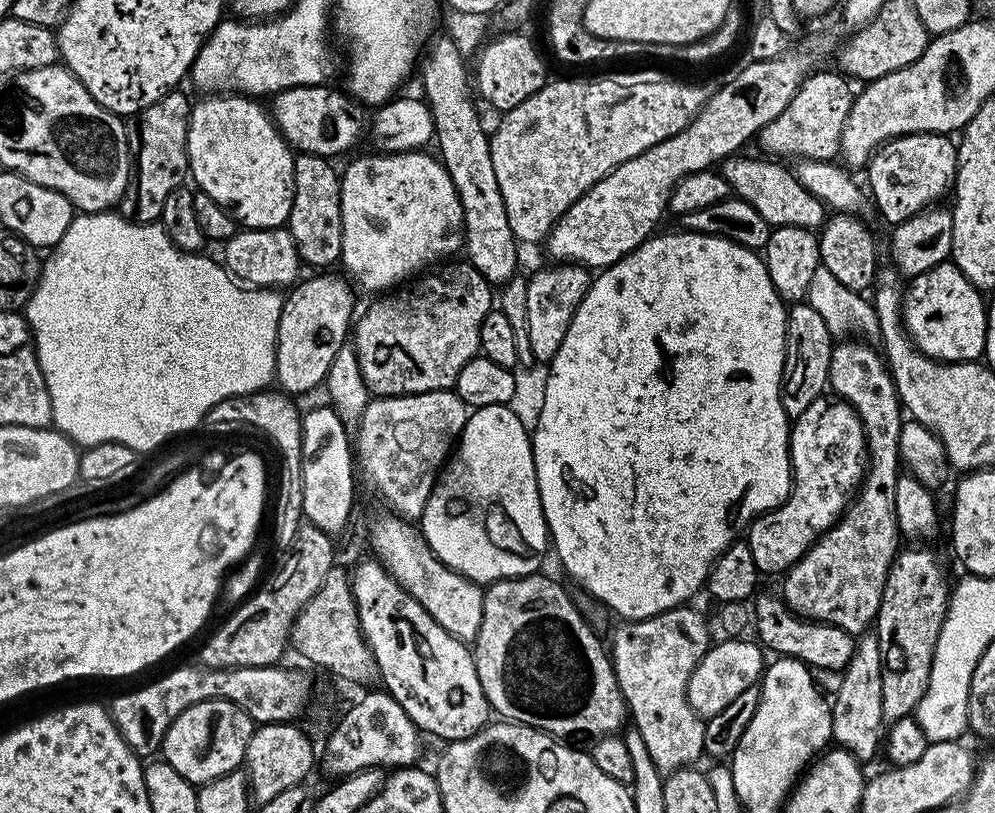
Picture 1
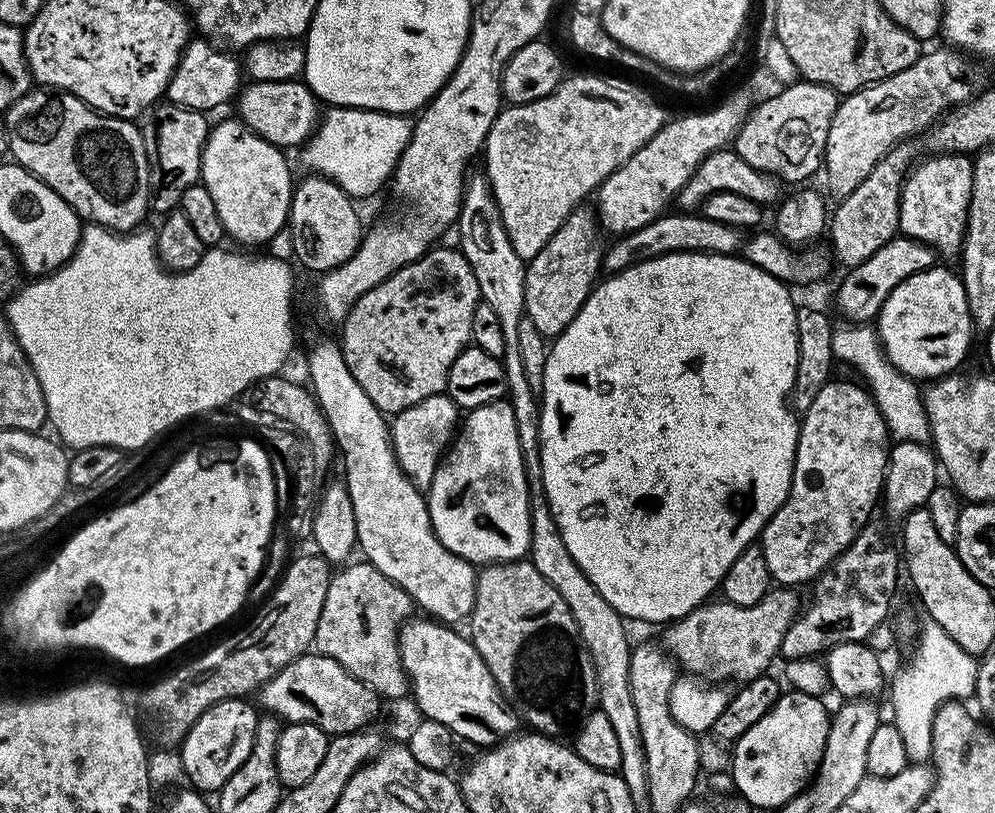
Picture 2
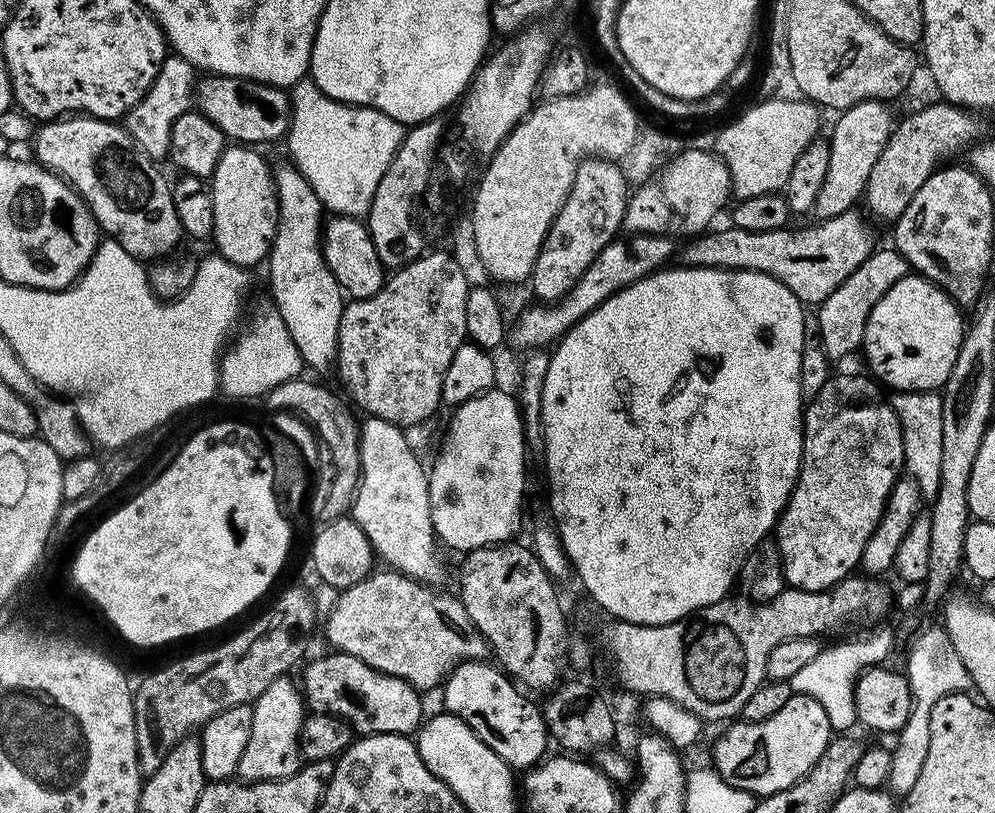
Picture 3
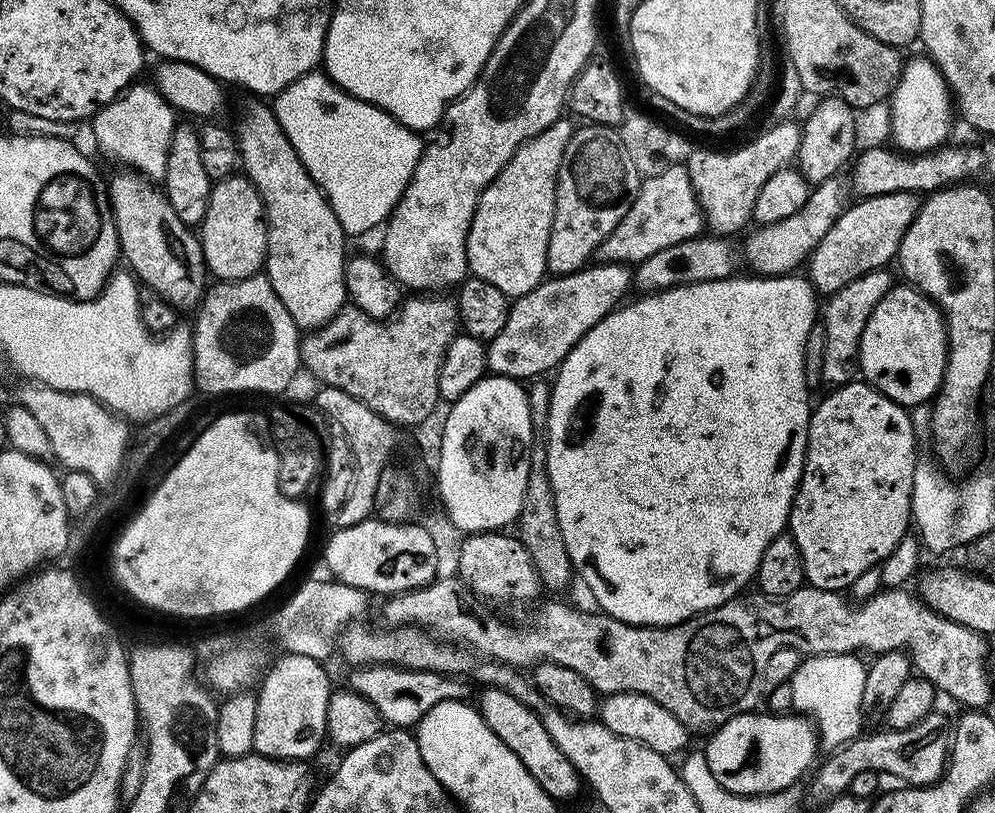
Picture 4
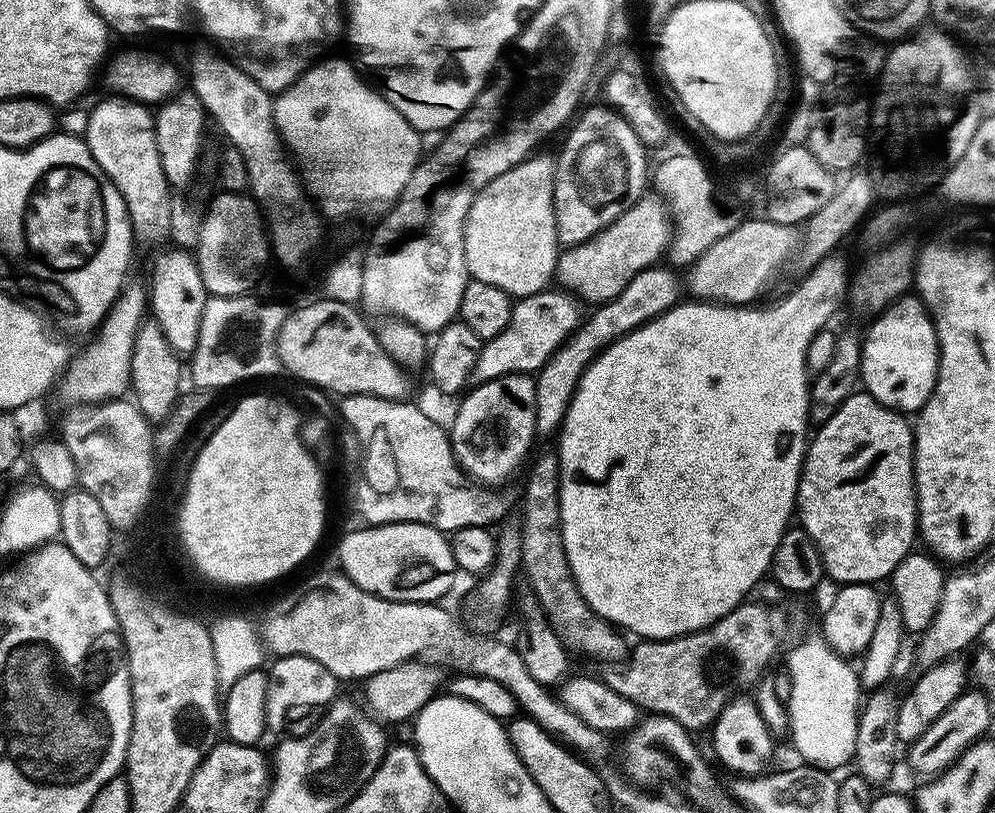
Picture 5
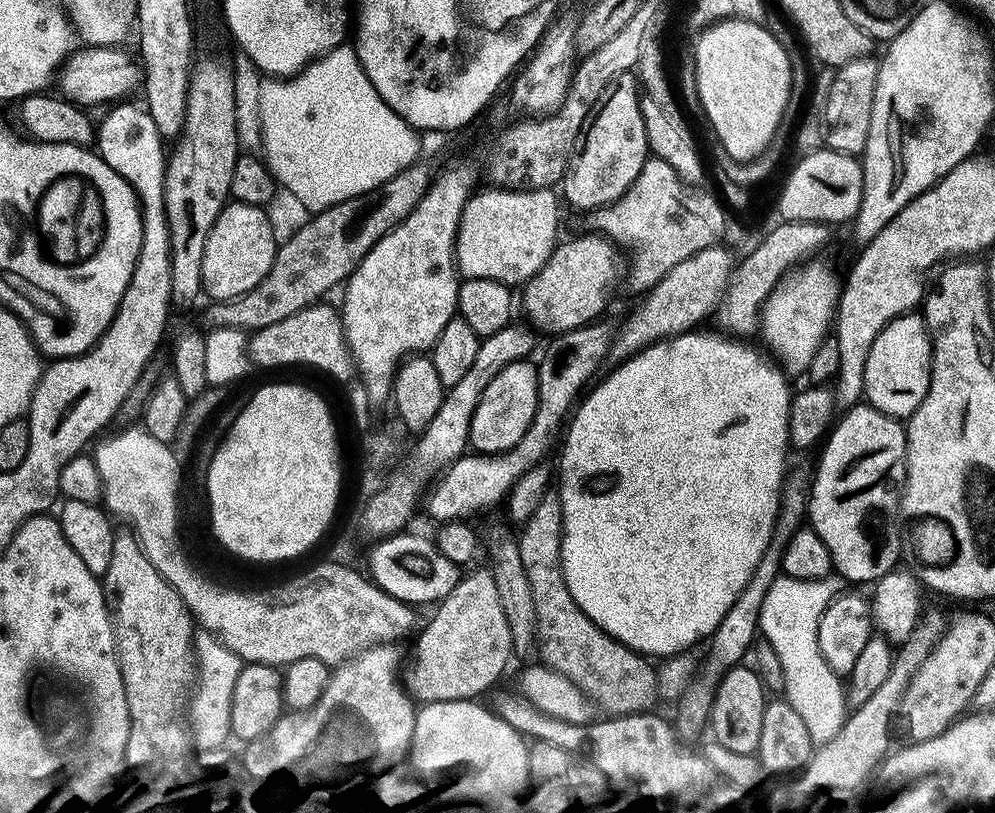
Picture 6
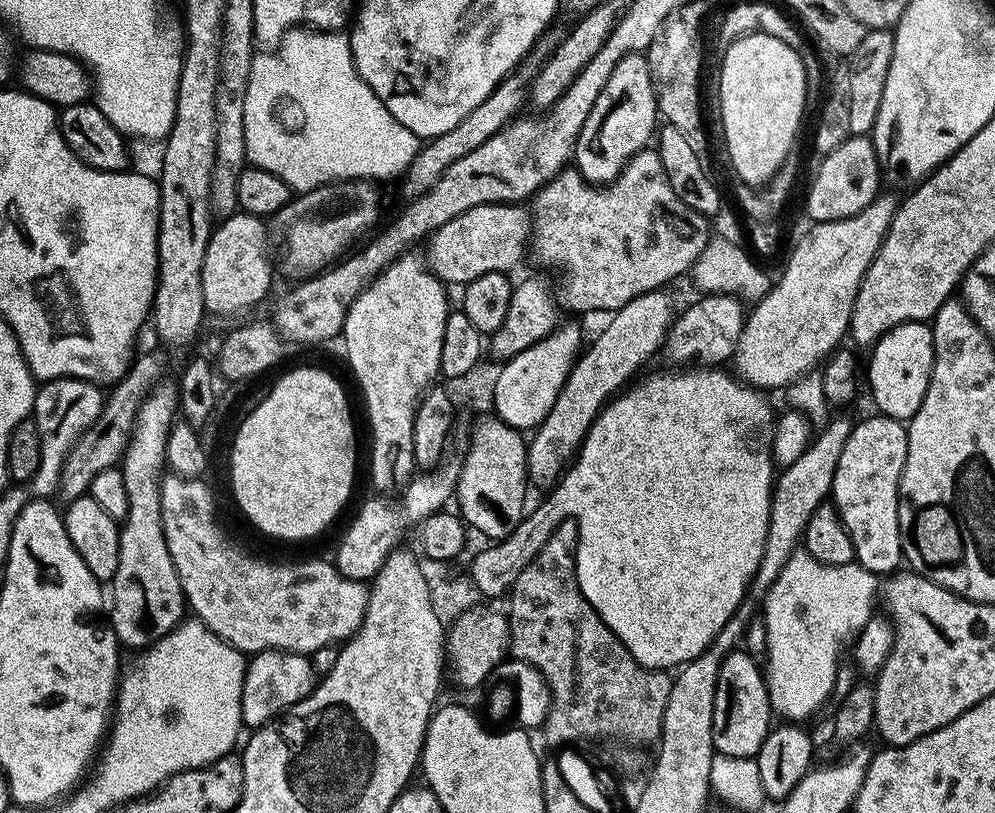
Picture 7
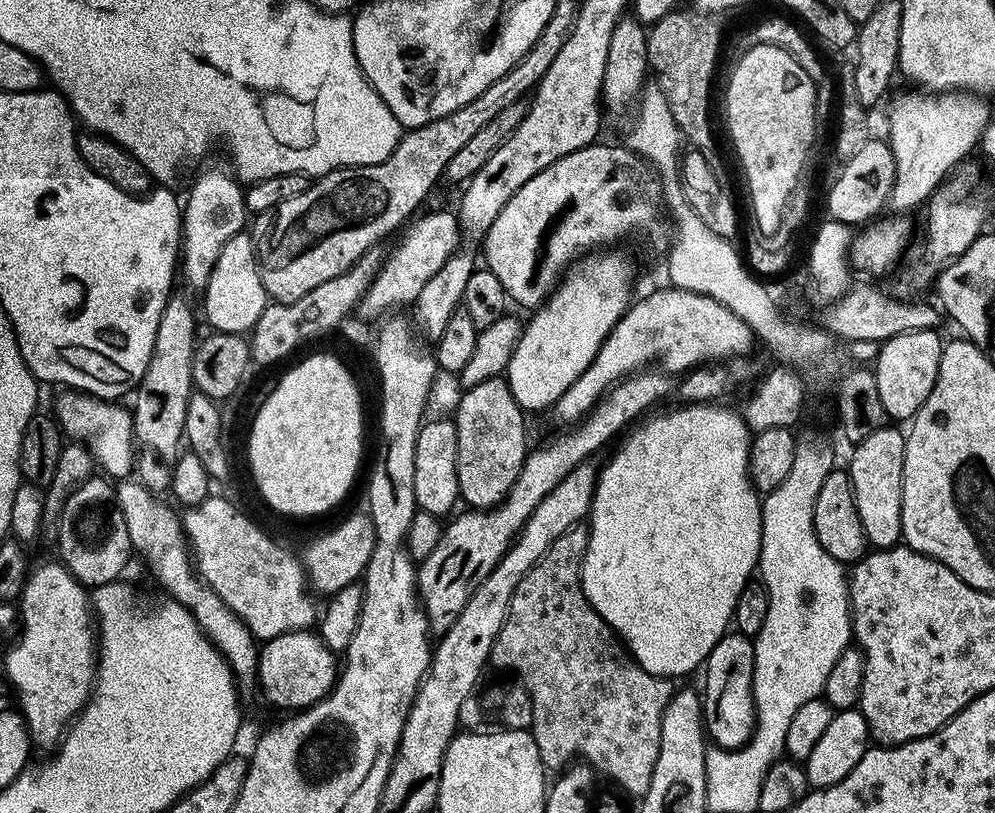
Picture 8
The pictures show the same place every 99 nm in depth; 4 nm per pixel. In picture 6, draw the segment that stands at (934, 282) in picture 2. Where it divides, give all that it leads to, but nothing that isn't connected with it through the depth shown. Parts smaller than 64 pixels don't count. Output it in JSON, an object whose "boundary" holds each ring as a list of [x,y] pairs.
{"boundary":[[[920,314],[899,316],[874,338],[870,354],[866,358],[864,395],[867,403],[888,416],[907,418],[926,398],[926,390],[932,377],[932,337]]]}

